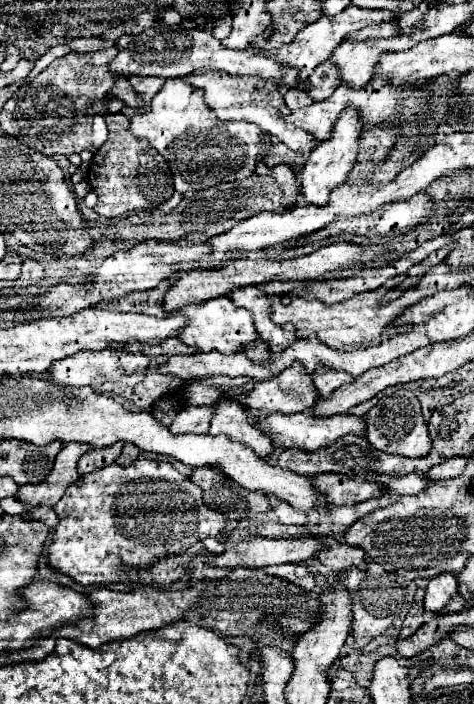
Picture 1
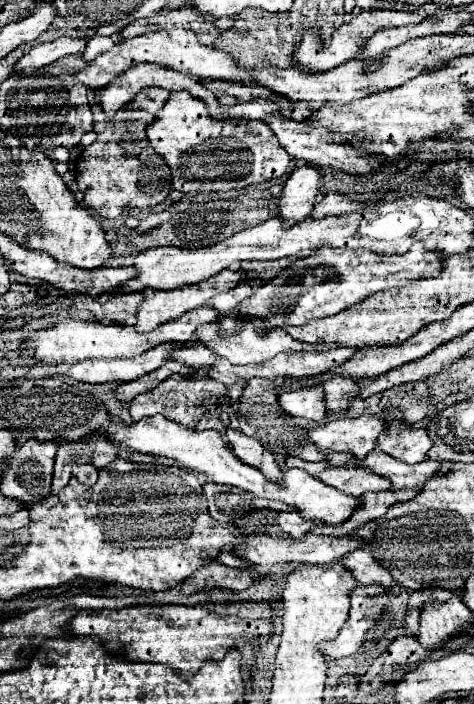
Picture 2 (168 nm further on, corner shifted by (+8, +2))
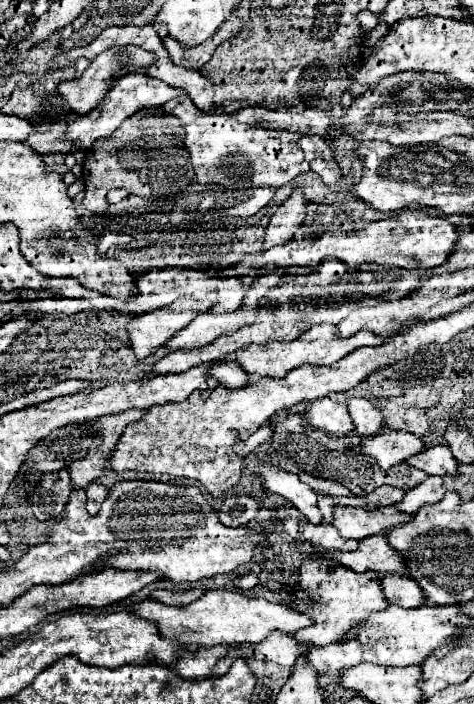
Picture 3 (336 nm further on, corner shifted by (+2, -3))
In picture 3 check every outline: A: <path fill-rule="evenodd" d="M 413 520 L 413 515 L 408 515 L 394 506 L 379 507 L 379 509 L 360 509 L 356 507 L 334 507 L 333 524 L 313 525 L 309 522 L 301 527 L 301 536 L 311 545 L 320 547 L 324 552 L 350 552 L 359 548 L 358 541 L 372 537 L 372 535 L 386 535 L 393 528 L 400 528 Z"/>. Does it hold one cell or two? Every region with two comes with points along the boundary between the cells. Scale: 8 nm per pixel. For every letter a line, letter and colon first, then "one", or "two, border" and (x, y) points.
A: two, border (332, 525), (344, 538), (354, 539), (357, 542)

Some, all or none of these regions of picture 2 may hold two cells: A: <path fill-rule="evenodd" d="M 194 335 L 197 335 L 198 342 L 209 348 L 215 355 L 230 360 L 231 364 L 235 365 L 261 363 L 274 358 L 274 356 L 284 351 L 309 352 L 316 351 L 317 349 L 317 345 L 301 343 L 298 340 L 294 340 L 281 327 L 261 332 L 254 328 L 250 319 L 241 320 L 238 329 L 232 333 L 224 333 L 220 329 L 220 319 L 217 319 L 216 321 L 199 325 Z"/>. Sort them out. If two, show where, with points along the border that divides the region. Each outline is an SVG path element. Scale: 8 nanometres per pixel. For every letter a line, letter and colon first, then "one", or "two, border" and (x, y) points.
A: one

